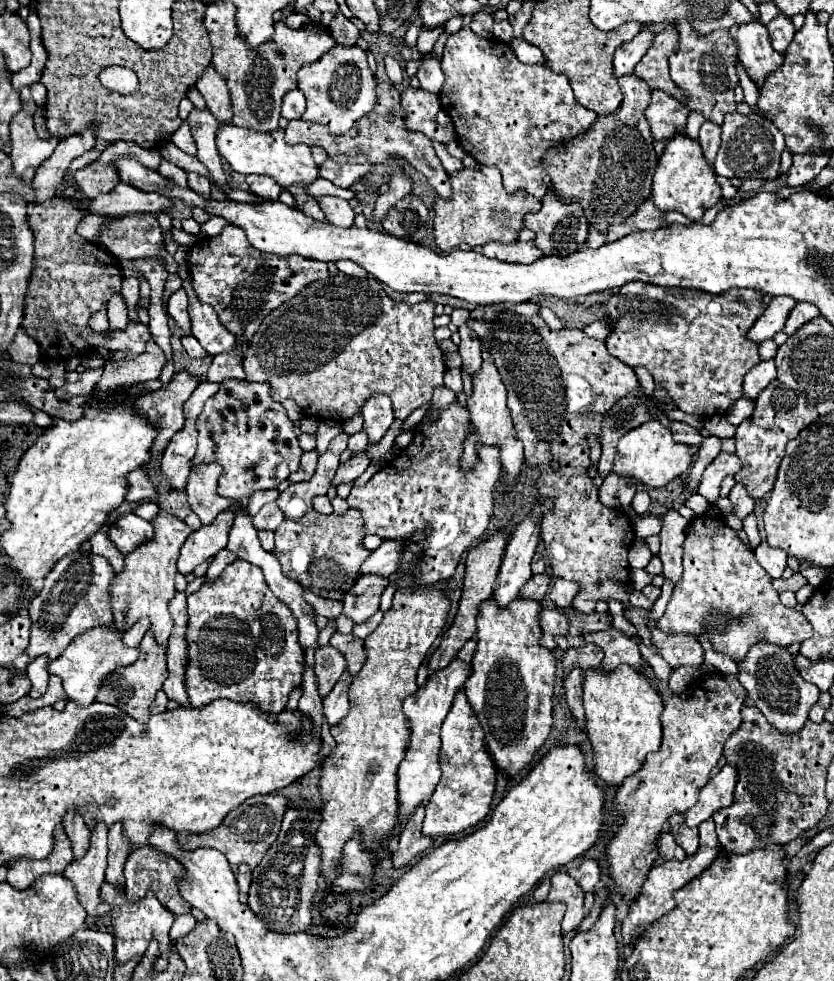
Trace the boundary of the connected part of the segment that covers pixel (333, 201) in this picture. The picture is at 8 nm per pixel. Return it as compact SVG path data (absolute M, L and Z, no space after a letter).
M316 196L316 202L320 204L328 222L332 222L334 226L350 228L354 224L354 210L346 200L336 196Z

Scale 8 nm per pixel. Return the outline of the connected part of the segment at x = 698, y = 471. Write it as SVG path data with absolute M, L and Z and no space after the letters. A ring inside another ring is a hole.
M710 436L710 438L706 438L702 442L700 452L698 452L698 458L696 458L696 462L694 462L692 470L690 470L690 482L688 482L690 488L696 488L698 486L700 476L706 470L706 466L720 454L720 446L722 446L722 440L716 438L716 436Z

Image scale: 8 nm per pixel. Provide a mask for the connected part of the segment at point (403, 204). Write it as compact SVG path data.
M414 194L396 202L396 206L382 220L382 226L390 236L404 238L408 242L416 242L420 246L436 250L432 234L432 214Z

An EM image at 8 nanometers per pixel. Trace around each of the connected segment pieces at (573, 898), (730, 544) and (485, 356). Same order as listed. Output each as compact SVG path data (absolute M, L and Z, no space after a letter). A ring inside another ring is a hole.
M556 872L550 880L552 880L552 888L548 900L552 902L562 900L568 906L562 920L562 932L568 934L576 930L584 918L584 890L580 890L578 882L566 872Z
M702 514L690 520L682 550L684 574L674 588L664 616L658 620L662 632L692 636L708 634L714 650L728 654L736 662L744 658L748 648L758 640L790 646L812 638L810 622L798 610L780 604L778 592L772 588L772 578L756 562L754 552L742 544L738 532L726 526L720 514ZM712 610L720 616L728 616L724 618L726 632L704 630L702 618Z
M482 348L482 368L480 374L476 374L476 378L472 378L472 394L468 398L468 412L470 412L470 424L474 428L474 432L464 440L464 456L462 456L462 468L468 470L470 466L474 466L474 462L478 460L474 446L476 444L502 444L500 448L500 458L502 458L502 468L506 472L504 484L512 484L512 480L520 474L520 466L524 462L524 454L522 454L522 442L516 438L514 434L514 426L512 426L512 418L510 418L510 410L506 406L506 386L502 384L502 378L492 362L492 356L486 352L486 348Z

